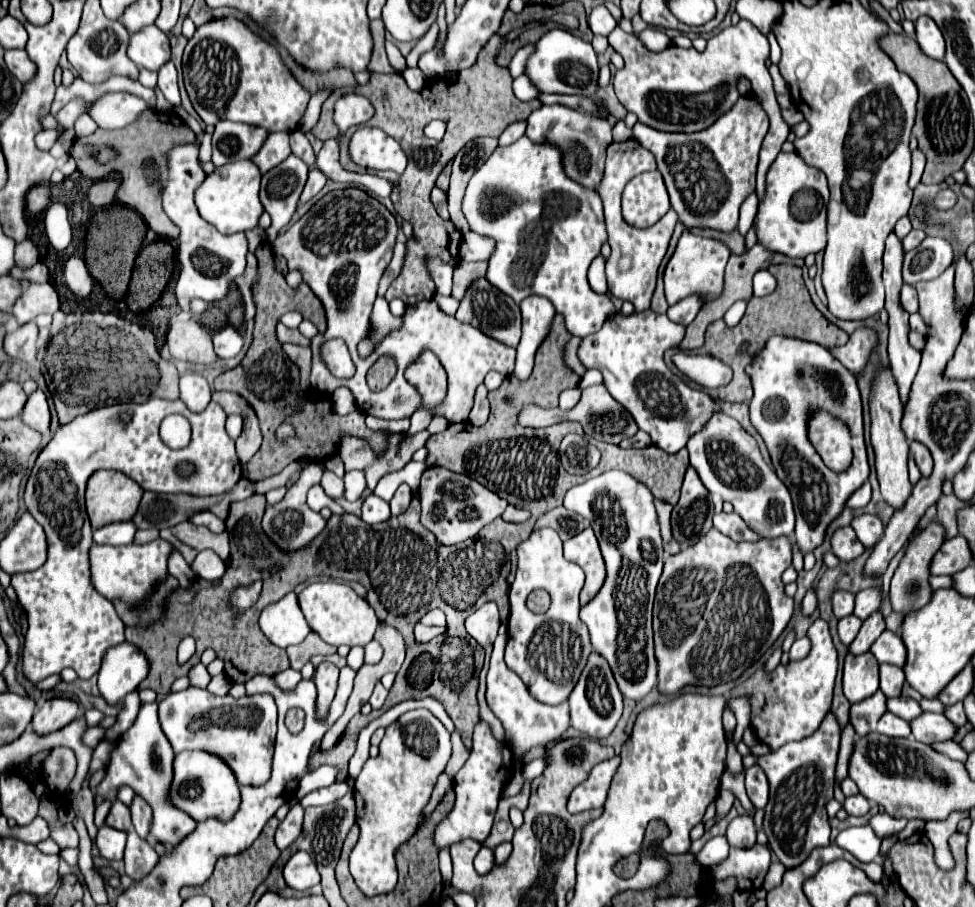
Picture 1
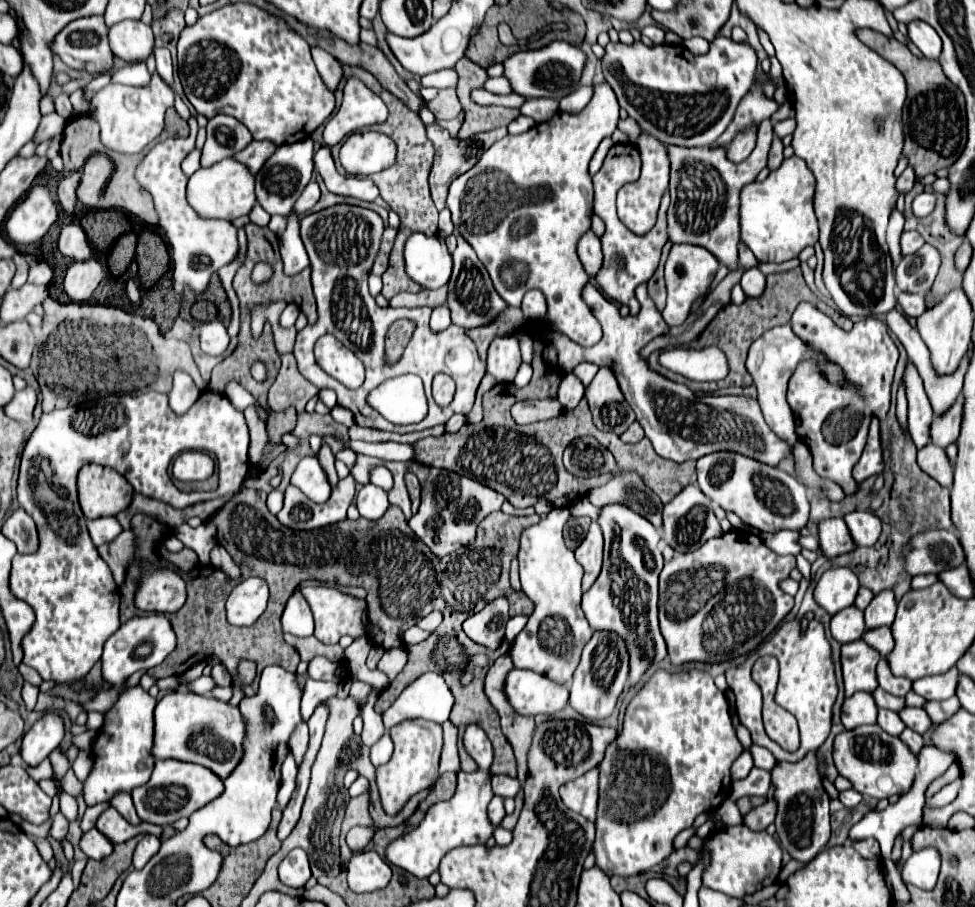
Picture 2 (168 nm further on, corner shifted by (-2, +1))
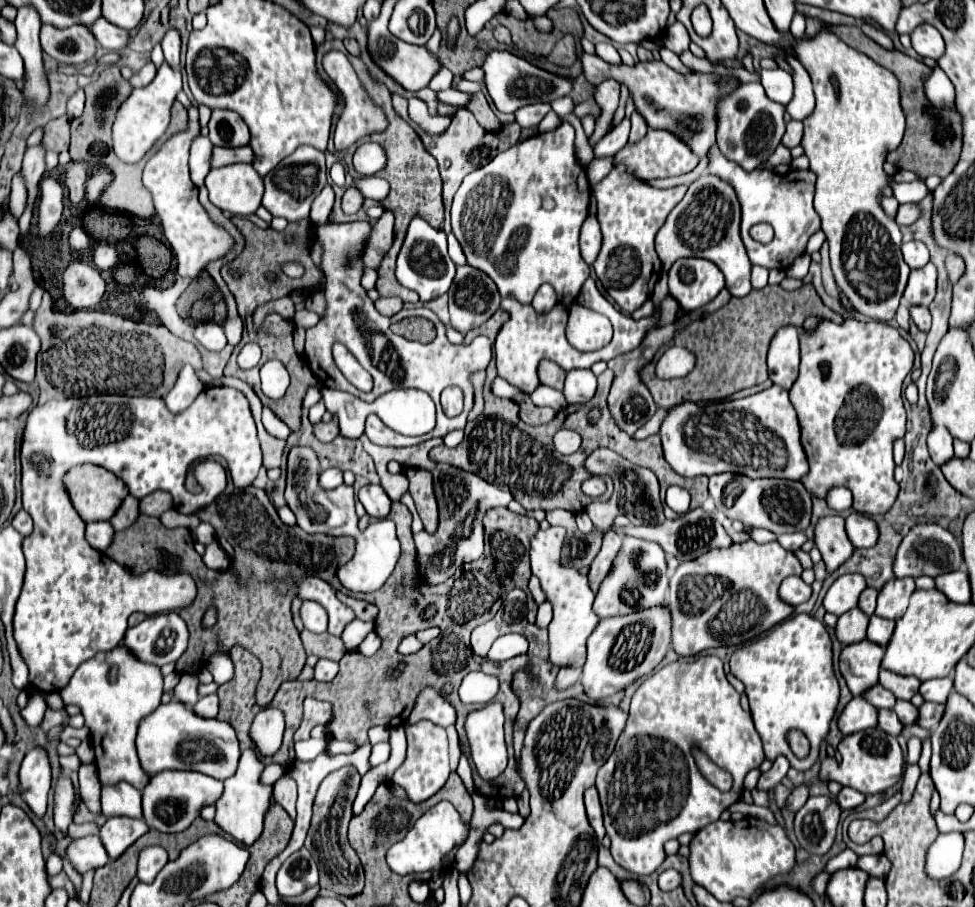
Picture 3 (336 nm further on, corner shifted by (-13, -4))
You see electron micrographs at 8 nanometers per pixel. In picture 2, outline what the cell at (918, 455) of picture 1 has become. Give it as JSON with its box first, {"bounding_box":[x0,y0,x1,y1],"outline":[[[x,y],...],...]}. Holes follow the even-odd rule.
{"bounding_box":[918,444,952,486],"outline":[[[934,444],[924,446],[922,450],[918,450],[918,466],[932,476],[934,480],[938,480],[942,486],[952,486],[952,466],[946,458],[946,452]]]}

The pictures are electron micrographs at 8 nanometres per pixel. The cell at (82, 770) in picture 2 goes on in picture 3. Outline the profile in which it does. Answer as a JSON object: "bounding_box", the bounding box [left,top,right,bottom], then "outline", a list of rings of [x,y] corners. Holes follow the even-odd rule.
{"bounding_box":[75,741,93,763],"outline":[[[81,741],[81,745],[75,749],[75,753],[79,755],[81,763],[93,763],[93,746],[89,741]]]}

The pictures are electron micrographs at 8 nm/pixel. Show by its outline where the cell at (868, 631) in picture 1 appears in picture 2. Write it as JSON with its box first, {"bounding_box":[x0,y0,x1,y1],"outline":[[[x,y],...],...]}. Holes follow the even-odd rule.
{"bounding_box":[864,590,896,630],"outline":[[[884,590],[874,596],[870,606],[864,610],[866,630],[874,630],[878,626],[892,626],[896,616],[896,600],[892,590]]]}

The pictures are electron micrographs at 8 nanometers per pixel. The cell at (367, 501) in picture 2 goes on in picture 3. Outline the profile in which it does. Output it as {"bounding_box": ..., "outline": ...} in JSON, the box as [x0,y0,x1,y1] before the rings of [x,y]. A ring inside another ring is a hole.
{"bounding_box":[357,485,391,519],"outline":[[[365,485],[359,489],[357,497],[371,517],[377,517],[377,519],[387,517],[389,509],[391,509],[391,499],[387,497],[387,493],[383,491],[381,485]]]}

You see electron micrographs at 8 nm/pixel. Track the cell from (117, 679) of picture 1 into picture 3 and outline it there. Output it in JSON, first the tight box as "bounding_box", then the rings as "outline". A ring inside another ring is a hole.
{"bounding_box":[125,613,187,665],"outline":[[[159,613],[127,629],[125,645],[145,663],[165,665],[177,661],[187,649],[187,625],[179,613]]]}

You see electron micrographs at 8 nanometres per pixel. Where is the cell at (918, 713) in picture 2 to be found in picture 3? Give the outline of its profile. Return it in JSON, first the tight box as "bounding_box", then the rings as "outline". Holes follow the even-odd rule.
{"bounding_box":[893,699,917,725],"outline":[[[899,699],[899,701],[895,703],[893,711],[897,713],[897,717],[901,719],[903,725],[913,725],[913,723],[917,721],[917,707],[911,705],[909,701],[901,701],[901,699]]]}

